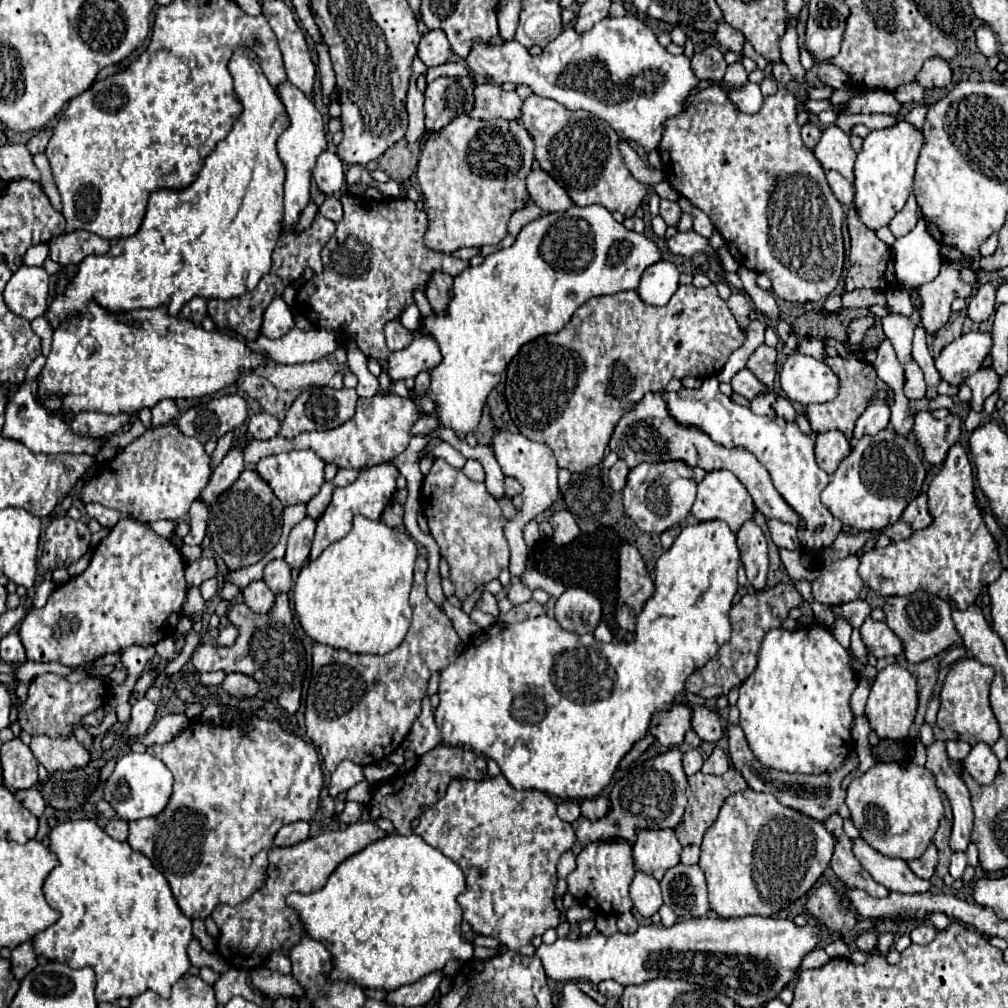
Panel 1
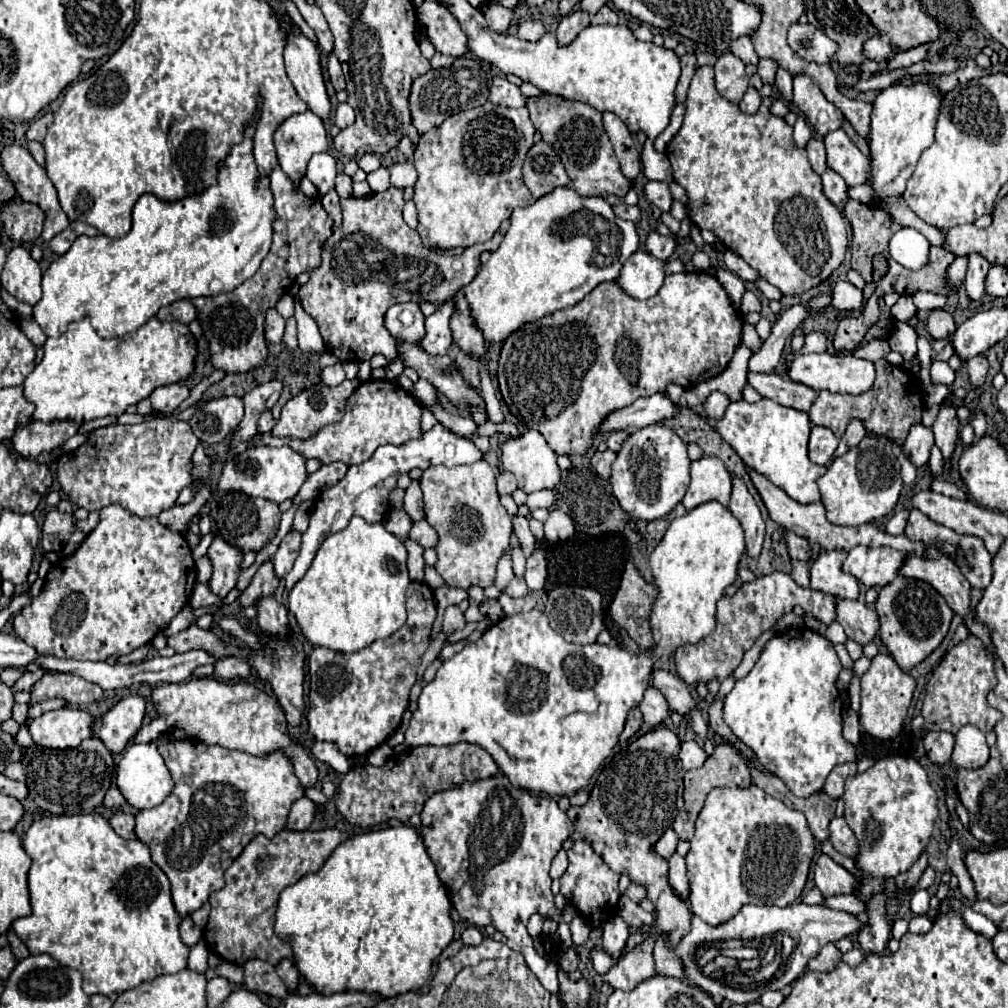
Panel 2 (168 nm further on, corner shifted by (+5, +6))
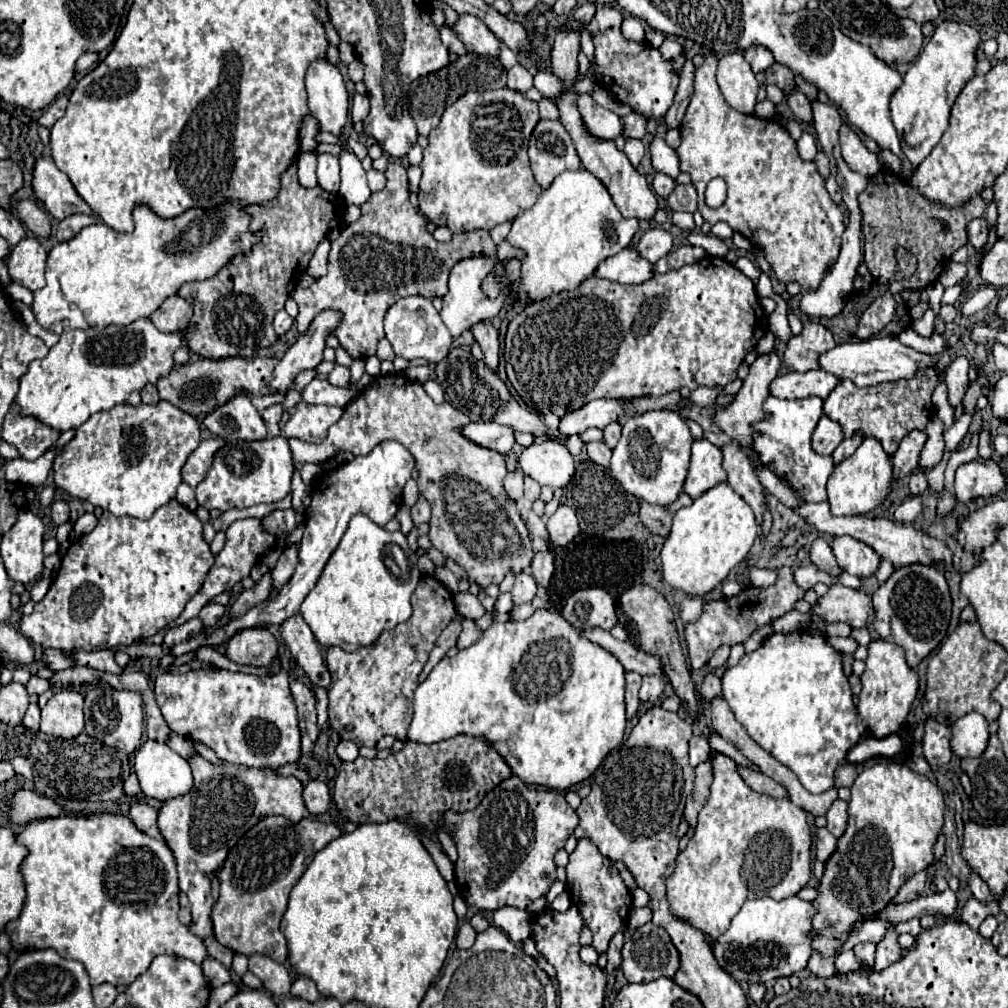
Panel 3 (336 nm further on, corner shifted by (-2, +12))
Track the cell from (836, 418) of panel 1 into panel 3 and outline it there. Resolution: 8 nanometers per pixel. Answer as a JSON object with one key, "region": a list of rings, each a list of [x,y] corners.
{"region":[[[924,368],[914,374],[914,378],[902,378],[886,384],[876,384],[874,388],[856,388],[850,380],[842,380],[830,396],[824,400],[824,414],[838,422],[844,436],[862,434],[876,438],[888,454],[898,450],[900,440],[914,428],[926,428],[932,412],[932,392],[938,384],[938,374],[934,368]]]}

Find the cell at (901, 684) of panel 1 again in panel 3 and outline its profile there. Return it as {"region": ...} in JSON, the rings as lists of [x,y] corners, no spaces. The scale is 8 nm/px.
{"region":[[[872,640],[868,644],[866,670],[860,680],[862,680],[862,692],[858,702],[858,714],[868,724],[870,732],[876,738],[884,738],[898,732],[918,692],[918,674],[906,664],[904,650],[898,644],[886,640]]]}

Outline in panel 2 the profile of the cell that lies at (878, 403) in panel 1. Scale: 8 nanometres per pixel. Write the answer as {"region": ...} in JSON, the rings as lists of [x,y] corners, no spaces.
{"region":[[[851,420],[851,424],[847,426],[847,432],[845,432],[845,436],[841,438],[841,442],[839,442],[839,448],[835,450],[835,456],[843,456],[847,450],[851,450],[853,446],[857,446],[863,438],[865,438],[865,426],[863,426],[863,422],[861,420]]]}

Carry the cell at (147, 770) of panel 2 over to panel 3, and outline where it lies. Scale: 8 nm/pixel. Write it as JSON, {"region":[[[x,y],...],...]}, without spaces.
{"region":[[[146,740],[134,756],[134,772],[138,776],[140,788],[144,792],[144,796],[148,798],[156,798],[156,800],[170,800],[176,796],[184,796],[186,792],[190,792],[192,788],[192,772],[188,762],[178,756],[174,750],[170,750],[164,742],[156,742],[156,740]]]}

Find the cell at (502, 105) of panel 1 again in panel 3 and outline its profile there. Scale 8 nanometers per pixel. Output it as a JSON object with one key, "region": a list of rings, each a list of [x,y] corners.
{"region":[[[516,64],[514,68],[508,70],[508,88],[522,94],[528,92],[532,88],[532,74],[524,66]]]}

